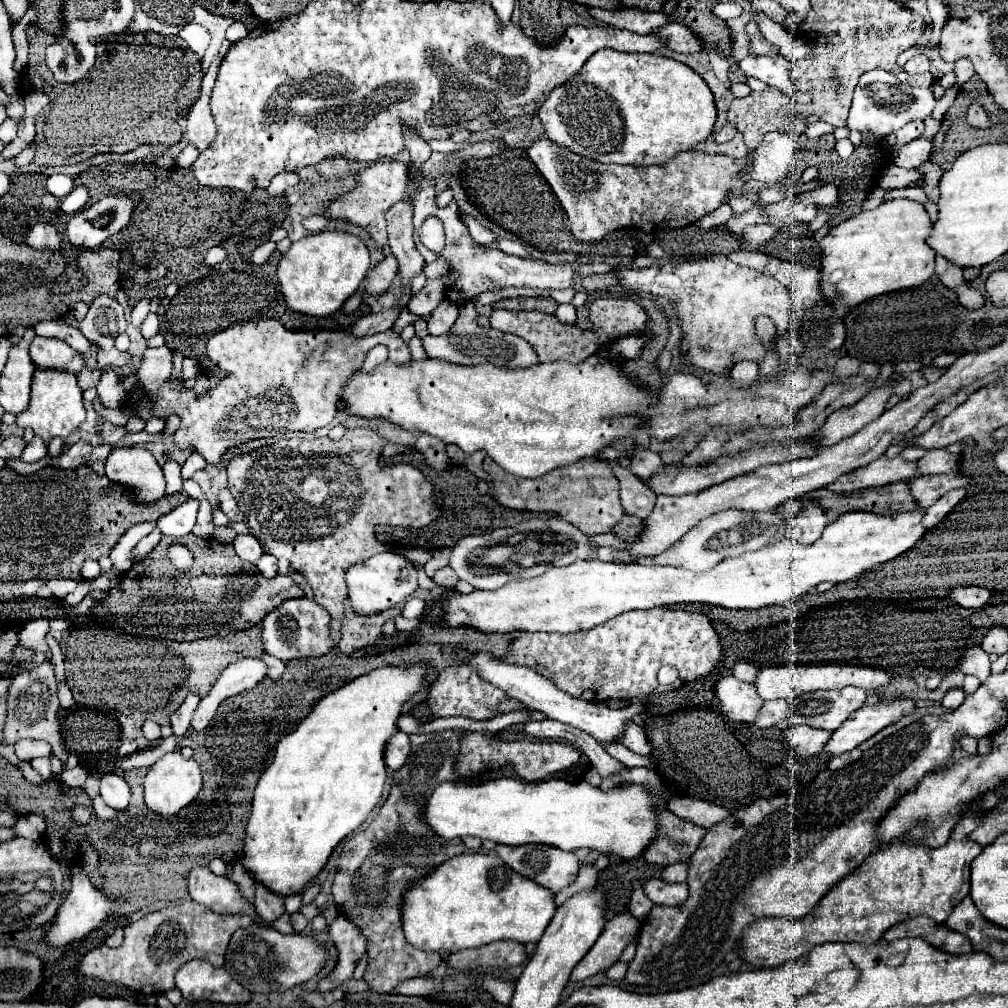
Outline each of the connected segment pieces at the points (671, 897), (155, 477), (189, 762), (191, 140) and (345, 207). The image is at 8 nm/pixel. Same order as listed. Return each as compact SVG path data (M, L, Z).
M649 879L643 885L645 895L653 901L653 905L663 905L663 907L675 907L683 905L683 901L689 897L689 889L685 883L663 883L661 879Z
M115 449L105 461L105 469L113 483L129 489L129 497L135 503L151 505L165 495L163 471L147 449Z
M171 751L163 755L155 765L147 769L145 775L145 803L151 811L159 815L179 813L185 805L189 805L197 793L201 791L201 769L195 759L185 759L179 751Z
M205 91L195 101L195 105L189 113L187 131L189 131L187 143L197 147L199 151L207 149L207 145L215 139L215 123L213 123L213 117L209 113L209 107L205 107Z
M377 161L371 167L367 167L365 171L361 171L357 177L359 187L351 193L347 193L343 199L331 203L327 207L327 217L329 219L347 219L355 225L361 225L375 241L379 247L383 247L387 243L387 231L385 231L385 211L399 201L399 197L403 197L405 193L405 183L407 183L407 169L405 163L399 161Z

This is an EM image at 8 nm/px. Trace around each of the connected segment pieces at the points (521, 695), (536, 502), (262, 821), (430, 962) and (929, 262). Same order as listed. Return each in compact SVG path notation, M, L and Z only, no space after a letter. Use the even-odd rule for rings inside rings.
M457 653L457 657L465 659L465 663L475 665L479 669L479 673L483 675L483 679L491 681L493 685L497 685L499 689L507 691L507 695L511 695L513 699L525 703L531 709L539 709L543 713L547 713L551 719L557 719L561 723L573 725L583 729L585 733L589 733L591 737L595 737L599 743L619 743L625 725L639 713L645 712L645 705L642 702L636 702L629 707L621 707L621 709L609 709L605 703L585 703L573 697L567 697L567 693L557 691L553 685L549 685L549 681L545 677L539 677L539 673L527 669L527 667L519 667L519 665L507 665L503 661L499 661L493 655L467 655L467 653Z
M491 457L483 459L483 469L491 477L495 499L515 511L535 511L535 513L557 513L557 517L571 521L587 535L609 533L623 517L623 507L619 501L619 481L611 471L609 463L601 459L583 459L575 465L553 469L551 473L539 479L521 479L509 473L503 473Z
M423 663L407 669L375 669L323 697L305 721L299 723L297 731L279 741L273 763L265 769L255 787L253 809L245 827L249 841L245 841L241 865L257 883L281 897L301 893L321 873L339 841L369 817L385 785L383 745L397 733L397 717L403 703L417 691L427 689L427 685L423 685L425 673L427 667Z
M451 729L441 731L441 733L427 733L427 735L425 733L409 735L411 753L409 753L405 765L395 771L391 793L389 793L387 801L383 803L379 815L373 819L373 823L367 829L363 829L361 833L355 833L343 845L343 851L341 851L341 857L339 857L339 871L337 871L335 881L333 881L333 901L335 901L335 905L339 905L343 909L345 917L361 929L361 933L367 939L369 965L367 965L363 979L377 993L391 993L397 983L425 975L441 963L439 953L419 951L405 941L403 929L401 929L401 899L403 899L403 889L407 887L409 881L425 877L427 873L431 873L443 861L451 859L453 855L461 855L465 851L465 847L461 849L459 841L447 841L447 839L439 837L423 821L427 799L431 797L435 787L445 783L445 781L457 779L455 763L457 763L457 755L459 755L459 749L461 749L459 747L459 741L461 741L459 735L461 735L459 731L451 731Z
M891 199L877 209L861 211L831 227L819 241L819 287L823 299L833 301L835 309L845 313L871 297L923 285L935 271L935 251L925 243L931 225L933 223L921 203L911 199Z

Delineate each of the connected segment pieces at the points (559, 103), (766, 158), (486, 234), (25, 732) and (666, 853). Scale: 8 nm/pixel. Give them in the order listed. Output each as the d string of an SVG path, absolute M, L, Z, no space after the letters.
M613 49L595 51L577 75L553 89L545 99L539 119L547 139L599 163L619 165L659 165L677 153L689 151L695 143L705 141L715 125L717 109L707 83L687 65L657 53L621 53Z
M767 133L755 149L755 161L749 171L749 179L775 185L791 171L795 159L795 139L787 133Z
M465 215L465 223L467 223L467 227L469 227L469 233L471 233L471 239L475 241L475 243L491 243L491 241L495 241L497 237L491 233L491 231L487 231L485 227L481 227L473 217L469 217L469 215Z
M43 661L39 665L33 665L25 671L21 671L19 675L13 677L13 685L9 688L7 699L7 717L5 720L5 741L9 745L13 745L19 739L35 739L41 737L45 741L49 741L52 752L63 764L63 768L67 767L67 747L63 745L61 739L61 729L59 729L59 720L57 719L57 681L55 681L55 673L49 661Z
M671 811L659 815L661 831L657 841L645 851L645 859L653 865L673 865L673 863L687 863L695 849L699 847L701 839L705 837L707 829L693 825L691 821L683 821L675 817Z

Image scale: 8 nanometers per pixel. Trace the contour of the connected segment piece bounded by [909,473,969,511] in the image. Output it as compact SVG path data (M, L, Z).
M941 473L941 475L919 475L915 477L909 487L911 487L911 495L915 499L915 503L919 505L921 511L929 509L945 491L951 489L959 489L959 487L967 487L969 481L967 477L959 475L959 473Z

